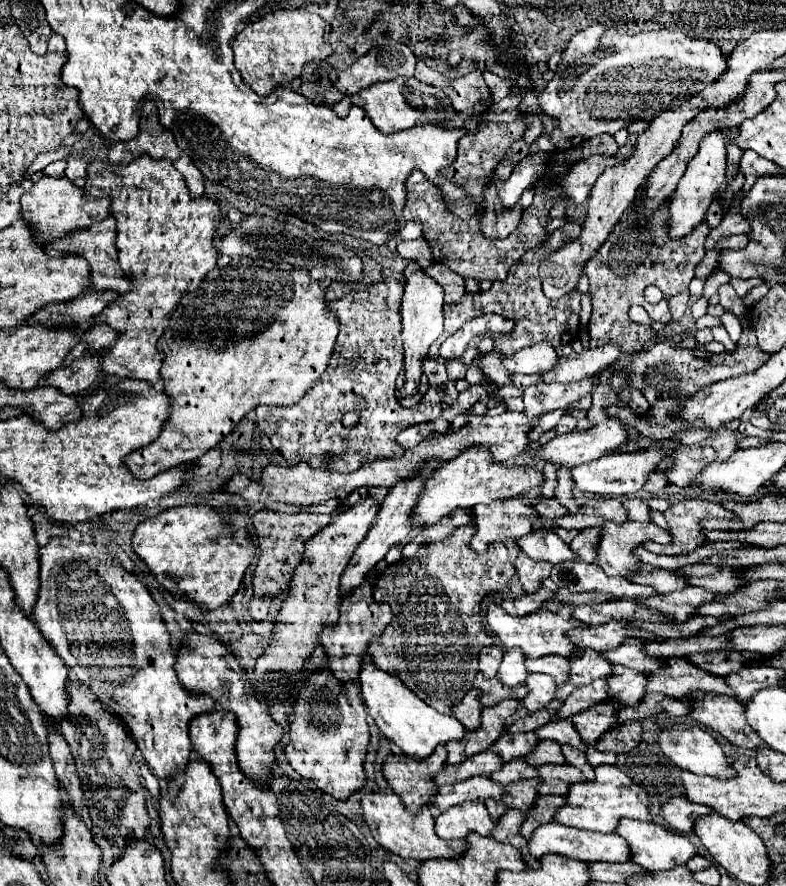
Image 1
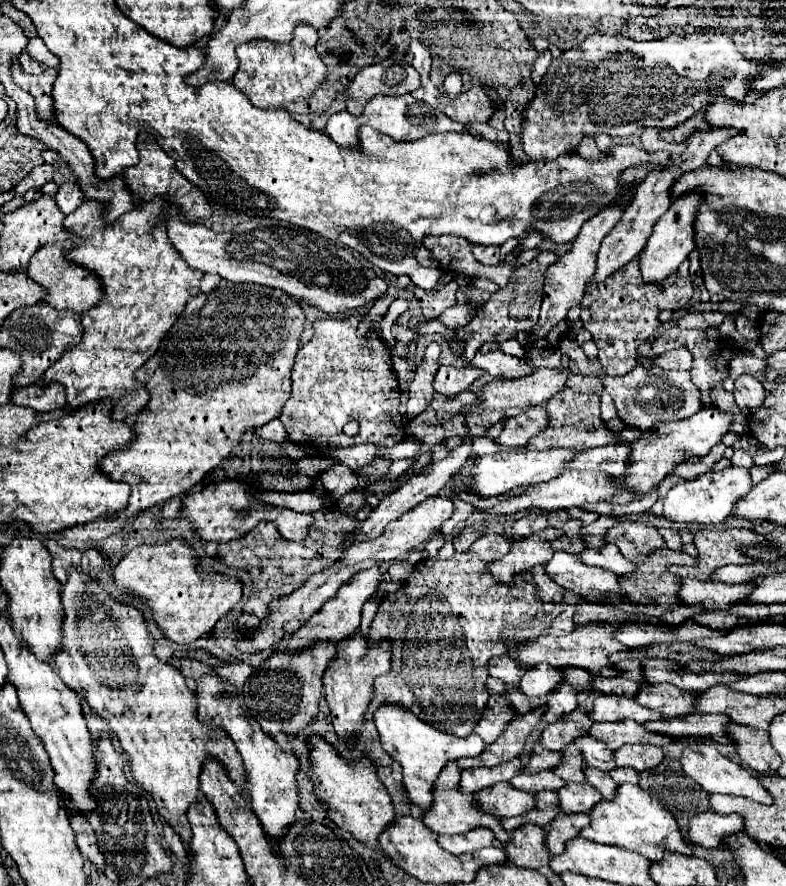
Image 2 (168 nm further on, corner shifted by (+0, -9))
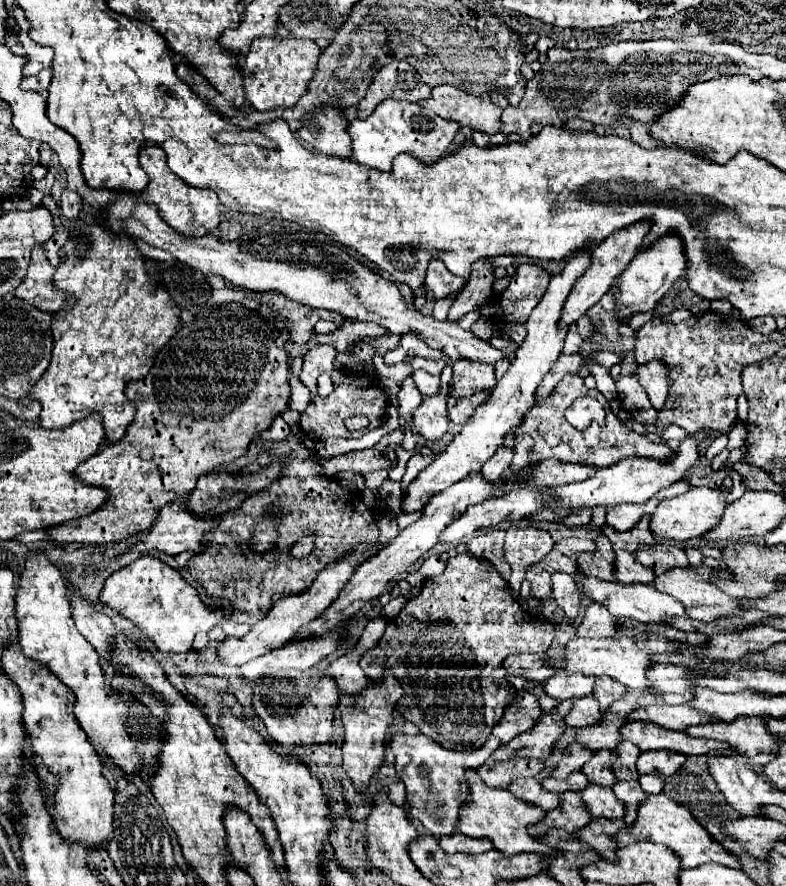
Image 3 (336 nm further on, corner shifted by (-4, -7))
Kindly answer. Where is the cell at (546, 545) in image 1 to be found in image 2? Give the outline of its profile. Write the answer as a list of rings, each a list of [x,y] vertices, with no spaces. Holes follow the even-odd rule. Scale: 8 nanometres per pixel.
[[[555,550],[553,558],[543,568],[551,580],[567,590],[573,590],[585,600],[601,600],[613,594],[623,596],[615,572],[587,566],[579,560],[579,556],[569,552]]]

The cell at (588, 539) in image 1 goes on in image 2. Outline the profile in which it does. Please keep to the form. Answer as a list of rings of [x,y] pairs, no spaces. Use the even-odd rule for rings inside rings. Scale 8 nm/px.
[[[605,544],[603,548],[599,550],[585,550],[581,554],[581,558],[585,556],[585,562],[587,564],[593,564],[593,566],[601,566],[605,570],[613,570],[615,574],[625,574],[625,572],[633,572],[635,570],[635,564],[625,560],[617,548],[613,544]]]

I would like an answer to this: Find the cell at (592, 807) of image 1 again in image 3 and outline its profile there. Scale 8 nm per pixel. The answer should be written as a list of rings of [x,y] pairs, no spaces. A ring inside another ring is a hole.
[[[663,794],[649,796],[647,802],[643,802],[639,806],[637,822],[633,826],[623,828],[615,836],[615,840],[617,840],[619,846],[627,846],[627,844],[633,844],[633,842],[659,842],[659,844],[665,844],[681,858],[683,868],[697,868],[697,866],[707,864],[707,862],[717,862],[717,864],[737,868],[737,870],[741,868],[737,856],[727,852],[719,842],[715,842],[711,838],[711,834],[697,822],[697,818],[685,806],[677,804],[675,800],[671,800]]]

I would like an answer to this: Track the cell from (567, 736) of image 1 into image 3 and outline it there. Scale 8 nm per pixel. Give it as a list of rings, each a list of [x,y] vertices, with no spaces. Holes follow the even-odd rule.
[[[623,740],[619,744],[619,748],[615,750],[615,776],[619,780],[637,780],[639,778],[639,772],[637,772],[637,758],[639,758],[641,750],[639,746],[633,746],[633,742],[629,740]]]

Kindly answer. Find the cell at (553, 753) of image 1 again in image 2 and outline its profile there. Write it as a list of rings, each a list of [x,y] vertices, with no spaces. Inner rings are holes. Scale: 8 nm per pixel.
[[[569,744],[569,748],[561,750],[561,764],[551,770],[557,776],[561,776],[565,782],[583,782],[585,780],[583,768],[585,768],[585,762],[581,758],[581,752],[577,752],[573,744]]]

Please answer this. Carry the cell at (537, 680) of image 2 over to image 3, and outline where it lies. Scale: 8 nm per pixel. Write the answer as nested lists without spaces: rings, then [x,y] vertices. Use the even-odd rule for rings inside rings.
[[[559,672],[557,676],[549,678],[549,682],[545,684],[545,692],[559,700],[583,698],[583,696],[593,694],[593,690],[595,690],[595,678],[589,678],[583,674]]]

